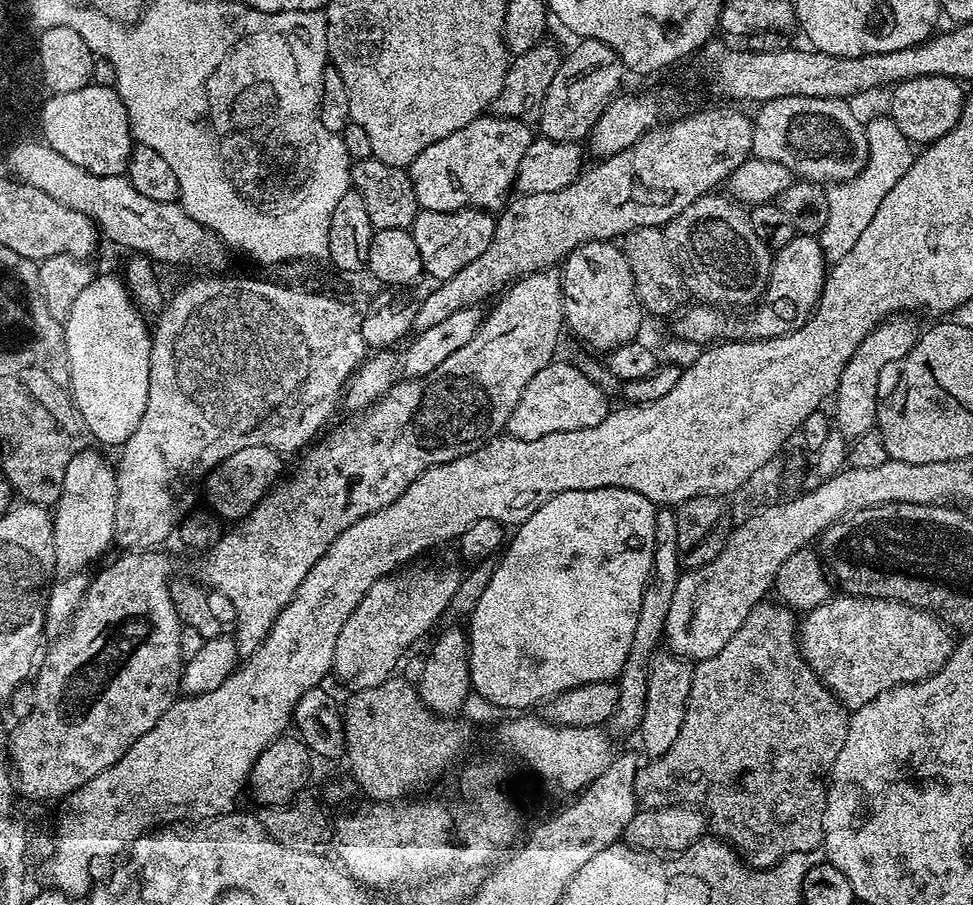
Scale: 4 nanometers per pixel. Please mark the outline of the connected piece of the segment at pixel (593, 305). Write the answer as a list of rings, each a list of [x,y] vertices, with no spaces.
[[[588,240],[574,249],[562,261],[562,283],[565,325],[572,327],[589,349],[611,350],[641,335],[640,323],[646,319],[646,312],[641,308],[627,258],[615,243]]]

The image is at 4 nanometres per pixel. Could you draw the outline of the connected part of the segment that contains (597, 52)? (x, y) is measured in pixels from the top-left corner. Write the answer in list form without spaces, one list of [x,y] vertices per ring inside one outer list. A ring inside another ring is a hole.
[[[581,39],[572,48],[572,53],[565,55],[558,66],[558,74],[550,82],[550,90],[546,90],[546,102],[542,102],[542,114],[538,121],[539,135],[545,140],[575,140],[584,142],[592,135],[592,128],[602,118],[609,102],[621,91],[620,83],[626,77],[624,63],[620,56],[606,42]]]

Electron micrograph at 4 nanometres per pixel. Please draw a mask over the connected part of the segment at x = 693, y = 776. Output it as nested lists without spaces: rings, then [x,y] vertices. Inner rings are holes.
[[[761,602],[756,609],[746,618],[746,622],[714,654],[714,658],[699,661],[692,669],[690,682],[690,698],[686,706],[686,718],[682,722],[682,730],[678,730],[678,739],[674,746],[666,750],[666,754],[649,759],[648,765],[641,767],[636,773],[636,799],[645,808],[665,808],[675,804],[687,804],[703,810],[716,823],[716,828],[721,837],[726,838],[737,853],[748,852],[747,859],[751,867],[757,870],[772,868],[780,860],[785,860],[790,854],[799,852],[815,852],[824,843],[824,811],[828,801],[828,782],[832,774],[832,767],[838,758],[838,750],[842,750],[842,742],[846,742],[848,733],[849,709],[841,704],[826,685],[821,682],[816,671],[804,661],[798,643],[798,616],[791,608],[779,602]]]

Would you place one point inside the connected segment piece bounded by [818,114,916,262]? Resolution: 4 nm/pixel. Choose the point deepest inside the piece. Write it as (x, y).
(851, 205)

